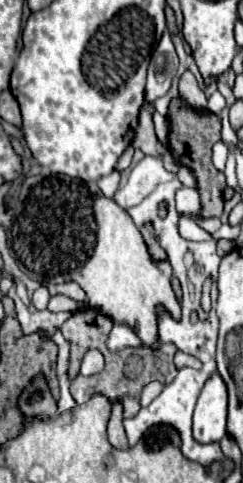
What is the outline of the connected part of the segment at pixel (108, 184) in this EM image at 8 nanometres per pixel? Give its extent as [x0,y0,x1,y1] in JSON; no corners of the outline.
[99,172,121,198]

